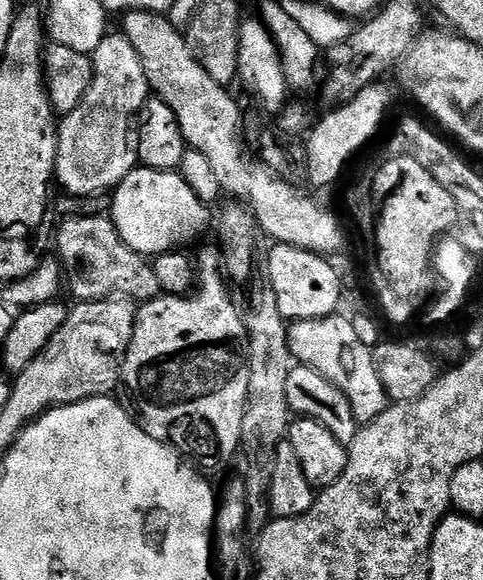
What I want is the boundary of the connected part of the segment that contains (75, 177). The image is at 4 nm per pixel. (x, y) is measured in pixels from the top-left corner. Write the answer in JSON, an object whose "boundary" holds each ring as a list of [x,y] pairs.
{"boundary":[[[107,32],[96,47],[94,78],[76,111],[65,114],[58,126],[58,154],[54,176],[71,197],[94,197],[109,194],[134,169],[139,168],[138,112],[151,96],[152,90],[144,75],[144,63],[136,55],[126,34]]]}

